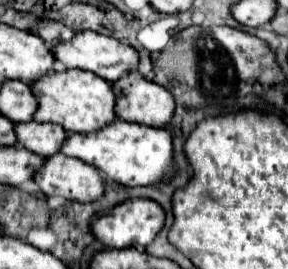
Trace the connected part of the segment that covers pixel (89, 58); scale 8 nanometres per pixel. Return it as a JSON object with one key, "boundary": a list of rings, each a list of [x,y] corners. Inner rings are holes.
{"boundary":[[[80,31],[76,33],[70,41],[66,43],[58,43],[56,47],[52,47],[54,57],[64,63],[68,69],[84,69],[84,71],[92,71],[98,77],[106,79],[108,83],[116,83],[118,79],[122,79],[124,75],[128,75],[132,69],[136,69],[140,55],[134,47],[120,43],[114,37],[106,37],[94,31]]]}

